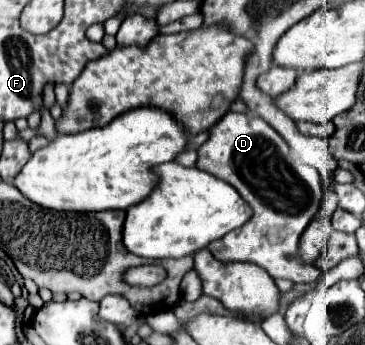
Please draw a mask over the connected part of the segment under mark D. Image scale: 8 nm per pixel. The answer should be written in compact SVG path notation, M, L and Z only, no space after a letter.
M228 112L218 124L210 128L210 138L198 146L198 164L196 168L202 168L228 184L232 184L240 196L252 206L254 216L250 222L246 222L242 228L232 230L218 242L210 242L210 252L222 260L222 262L252 262L264 268L272 278L288 278L294 284L296 282L318 282L318 278L324 274L324 270L318 270L318 266L304 266L298 260L298 240L304 232L304 228L310 224L310 220L316 216L316 212L322 206L324 198L324 184L322 176L318 174L316 168L298 162L286 140L272 128L268 126L260 116L252 118L252 114L238 114L238 112Z

